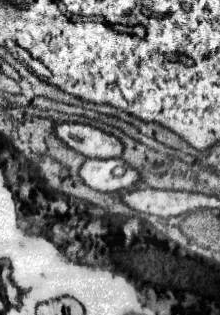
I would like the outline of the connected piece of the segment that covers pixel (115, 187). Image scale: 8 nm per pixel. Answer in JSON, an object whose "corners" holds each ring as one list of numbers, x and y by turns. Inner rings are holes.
{"corners":[[121,158,111,160,85,160,79,168,79,178,93,190,121,192,139,182,139,174]]}

